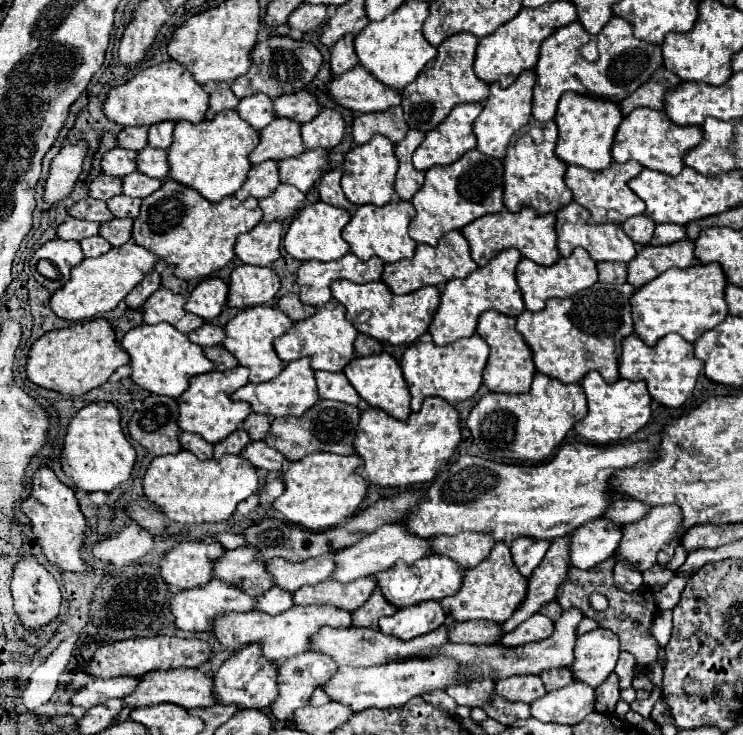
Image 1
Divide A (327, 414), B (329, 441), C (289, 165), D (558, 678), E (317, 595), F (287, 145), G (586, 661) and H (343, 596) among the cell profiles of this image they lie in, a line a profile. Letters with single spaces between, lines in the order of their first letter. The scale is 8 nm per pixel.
A B
C
D
E H
F
G

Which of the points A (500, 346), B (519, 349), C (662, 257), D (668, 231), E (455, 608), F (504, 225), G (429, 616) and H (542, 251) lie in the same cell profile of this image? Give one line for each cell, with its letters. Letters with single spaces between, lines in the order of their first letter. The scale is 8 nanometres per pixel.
A B
C
D
E
F H
G

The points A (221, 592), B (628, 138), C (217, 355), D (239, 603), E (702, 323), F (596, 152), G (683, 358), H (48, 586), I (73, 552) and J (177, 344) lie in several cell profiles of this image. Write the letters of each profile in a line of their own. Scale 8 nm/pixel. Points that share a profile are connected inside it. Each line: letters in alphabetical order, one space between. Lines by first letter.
A D
B
C
E
F
G
H
I
J

